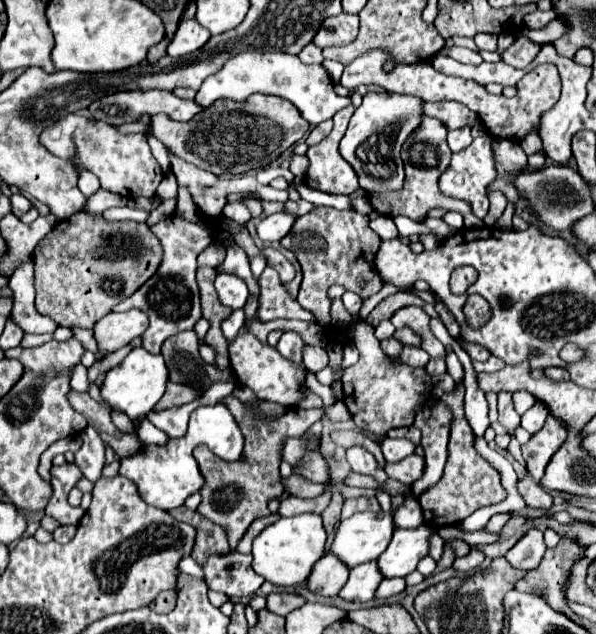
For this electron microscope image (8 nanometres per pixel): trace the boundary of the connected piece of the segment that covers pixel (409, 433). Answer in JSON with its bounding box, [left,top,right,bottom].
[387,425,421,445]

